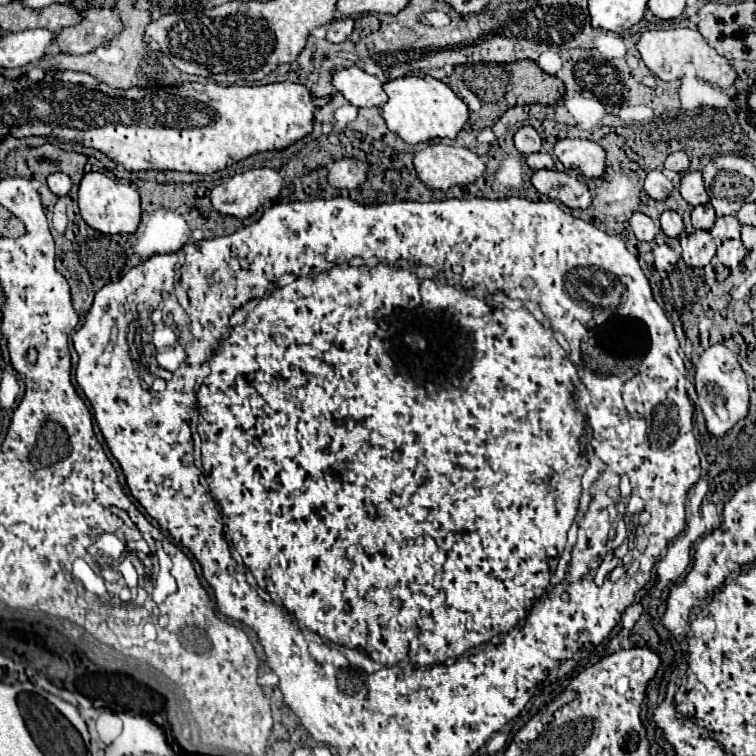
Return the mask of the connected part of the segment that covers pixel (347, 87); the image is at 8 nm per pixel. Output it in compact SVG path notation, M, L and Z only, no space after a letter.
M351 66L337 70L333 74L333 86L353 104L353 106L383 106L387 94L377 76L365 74L363 70Z

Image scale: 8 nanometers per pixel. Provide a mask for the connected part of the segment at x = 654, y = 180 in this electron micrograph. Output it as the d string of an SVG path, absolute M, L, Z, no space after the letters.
M653 170L645 178L645 192L653 200L665 200L673 192L673 184L671 184L671 180L663 172Z

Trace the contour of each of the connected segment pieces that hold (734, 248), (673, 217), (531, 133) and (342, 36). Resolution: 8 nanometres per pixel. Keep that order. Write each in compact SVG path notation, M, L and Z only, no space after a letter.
M727 240L716 251L717 258L729 269L737 268L746 255L747 250L741 240Z
M667 210L661 214L661 228L669 238L677 238L683 234L683 220L677 212Z
M523 126L515 134L515 146L521 154L533 154L541 150L541 138L531 126Z
M341 18L341 20L335 20L327 32L327 42L333 42L333 44L339 44L339 42L345 42L351 32L353 32L353 18Z

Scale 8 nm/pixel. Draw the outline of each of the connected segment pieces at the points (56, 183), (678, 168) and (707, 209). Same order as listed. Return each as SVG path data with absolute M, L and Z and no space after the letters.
M55 172L47 178L47 186L49 190L55 194L55 196L65 196L69 190L71 190L71 180L67 174L61 174L61 172Z
M673 152L665 160L665 168L671 172L687 172L689 170L689 156L685 152Z
M711 204L695 206L691 212L691 222L699 230L711 230L711 226L715 224L715 210L711 210Z

